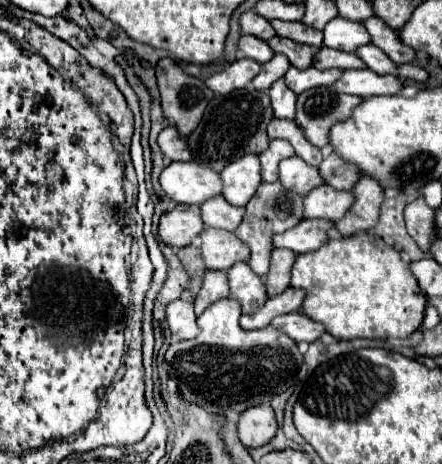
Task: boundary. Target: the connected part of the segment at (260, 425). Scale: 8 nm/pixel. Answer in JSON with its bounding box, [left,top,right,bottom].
[239,406,279,448]

